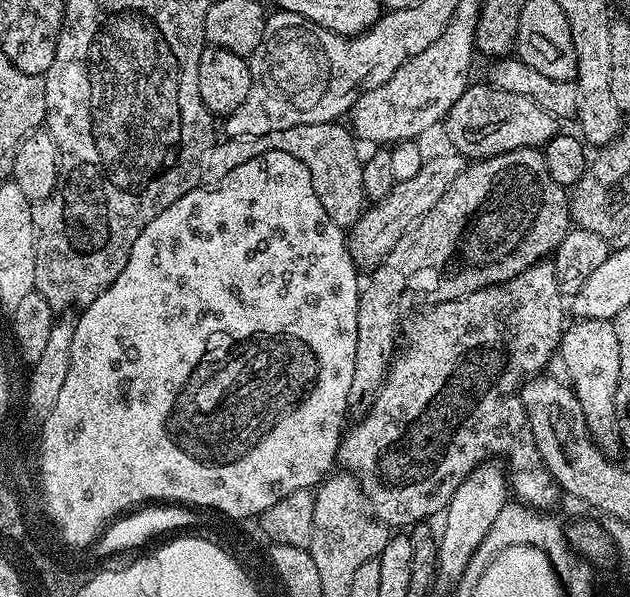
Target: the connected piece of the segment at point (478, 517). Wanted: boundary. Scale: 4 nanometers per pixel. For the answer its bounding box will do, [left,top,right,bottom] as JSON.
[438,462,509,577]

